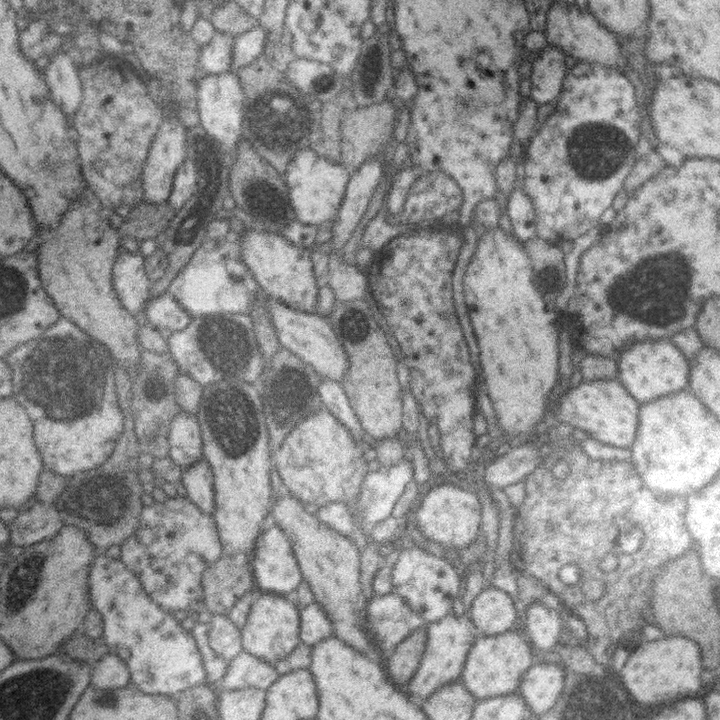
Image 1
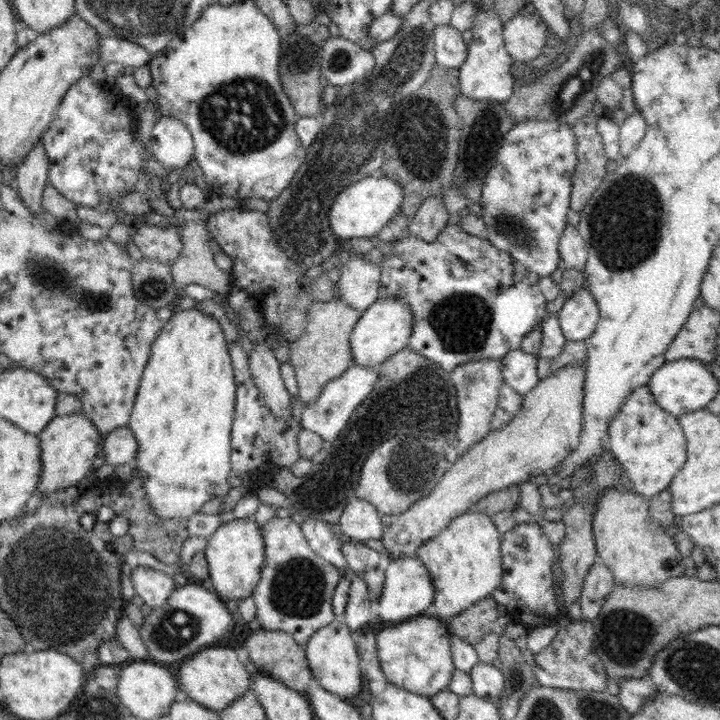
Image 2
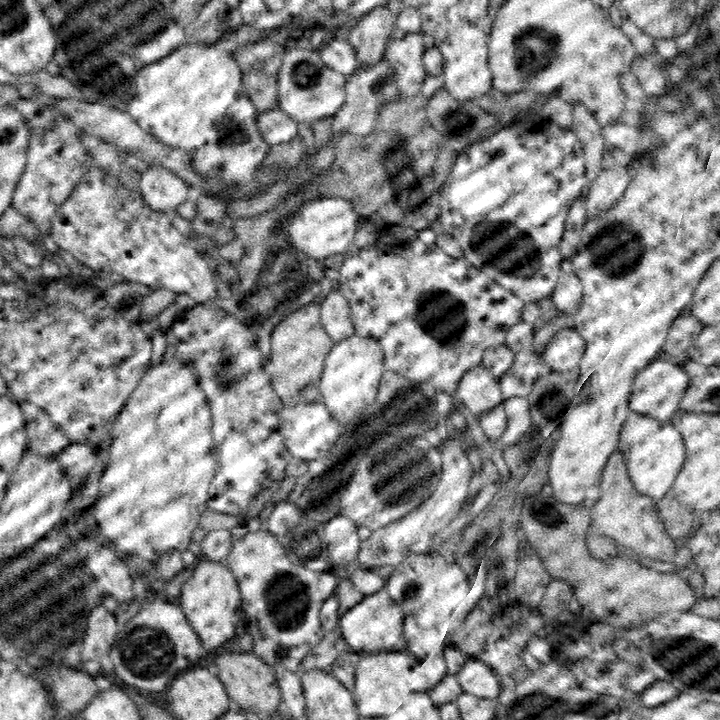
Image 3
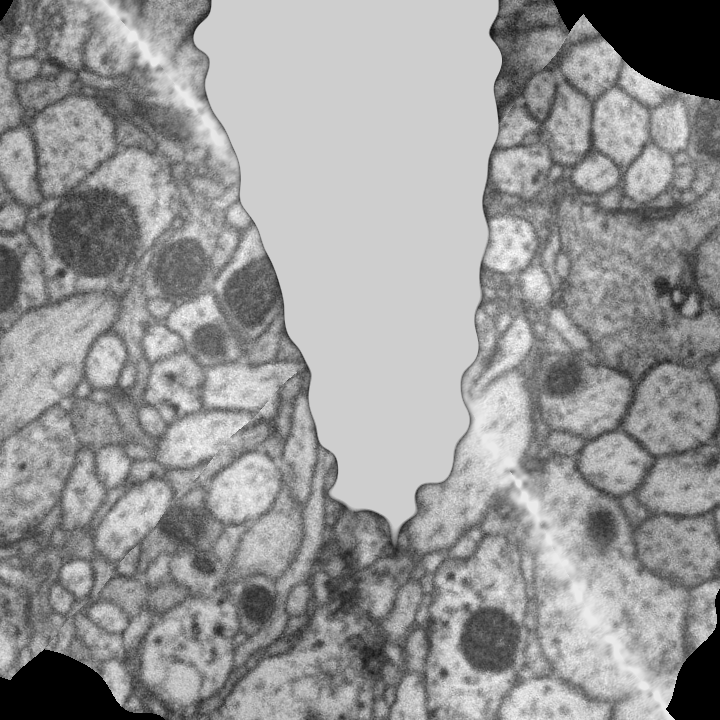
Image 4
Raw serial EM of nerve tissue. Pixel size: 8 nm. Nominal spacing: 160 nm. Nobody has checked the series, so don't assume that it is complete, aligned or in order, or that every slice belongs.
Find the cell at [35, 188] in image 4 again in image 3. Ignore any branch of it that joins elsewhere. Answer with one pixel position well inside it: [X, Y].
[657, 392]

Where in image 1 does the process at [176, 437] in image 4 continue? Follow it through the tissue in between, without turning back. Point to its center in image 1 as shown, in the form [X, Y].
[284, 271]

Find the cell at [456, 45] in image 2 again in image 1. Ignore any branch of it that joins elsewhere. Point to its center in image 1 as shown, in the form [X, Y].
[216, 58]

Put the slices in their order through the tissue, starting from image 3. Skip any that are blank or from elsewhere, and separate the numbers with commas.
3, 2, 1, 4

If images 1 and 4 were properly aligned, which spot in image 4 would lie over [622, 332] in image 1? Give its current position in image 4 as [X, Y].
[589, 481]

